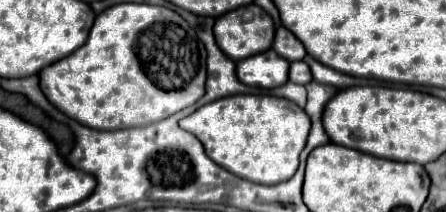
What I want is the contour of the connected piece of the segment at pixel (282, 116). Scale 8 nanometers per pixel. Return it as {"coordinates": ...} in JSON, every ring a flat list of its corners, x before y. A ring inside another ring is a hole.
{"coordinates":[[236,95,236,97,224,97,220,101,196,109,192,115,180,121,180,127,200,139,200,143,206,149,206,155,216,165,224,167,234,175,250,175,248,181,252,183,272,185,272,183,286,181,296,173,298,157,306,145,306,137,310,131,310,121,308,115,288,99,280,99,272,95]]}

